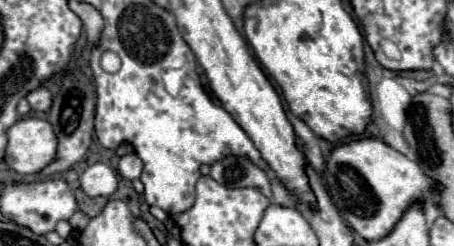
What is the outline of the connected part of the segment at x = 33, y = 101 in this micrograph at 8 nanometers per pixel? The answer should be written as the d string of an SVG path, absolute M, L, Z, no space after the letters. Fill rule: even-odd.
M39 88L27 94L27 102L33 112L47 112L51 106L51 92L47 88Z

